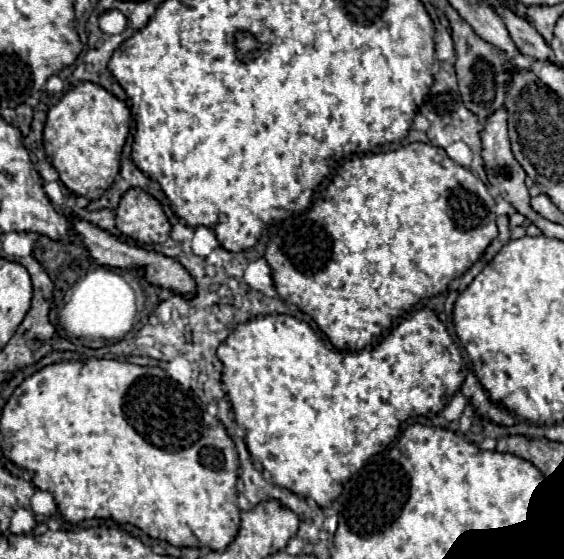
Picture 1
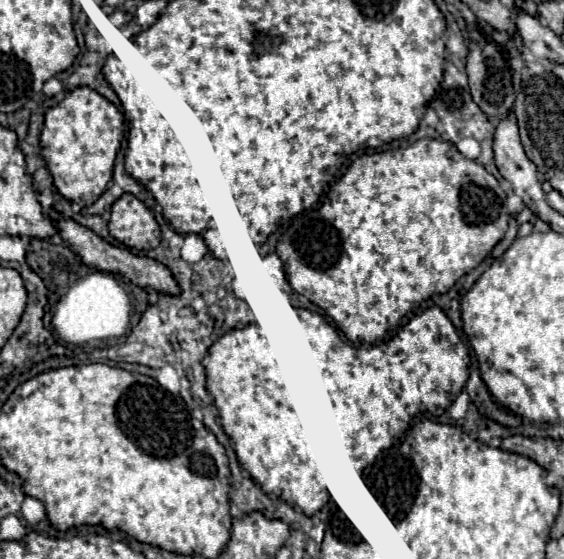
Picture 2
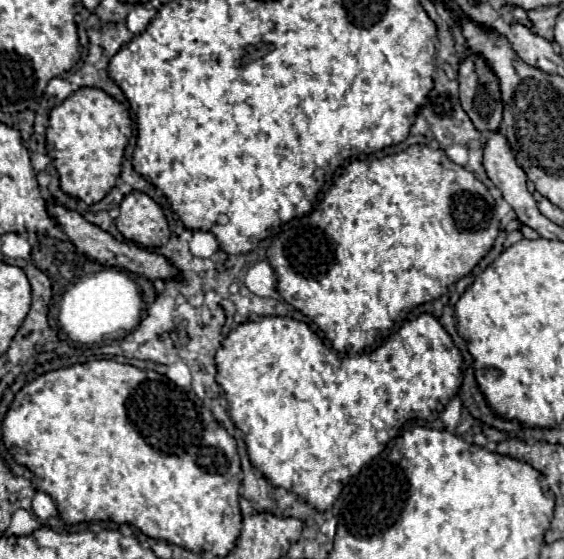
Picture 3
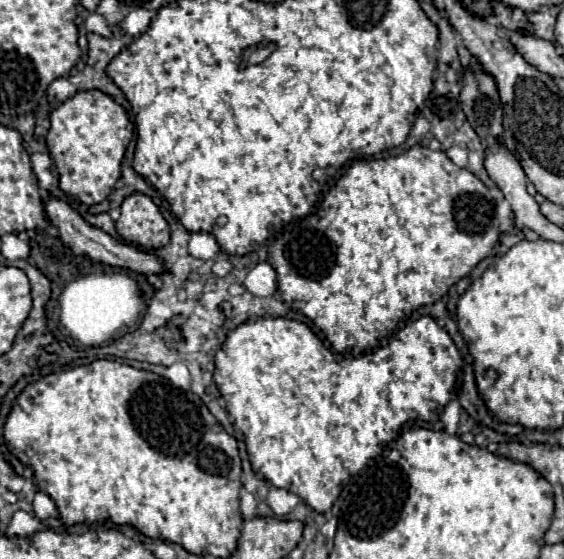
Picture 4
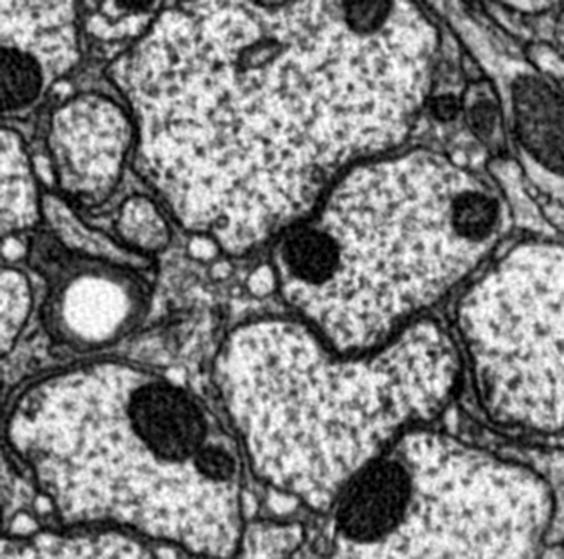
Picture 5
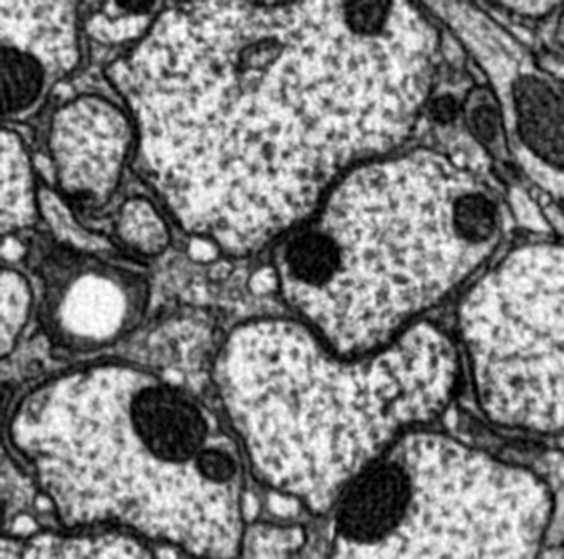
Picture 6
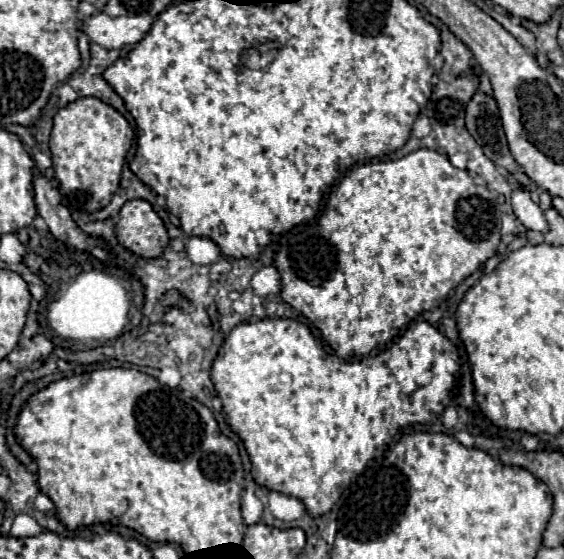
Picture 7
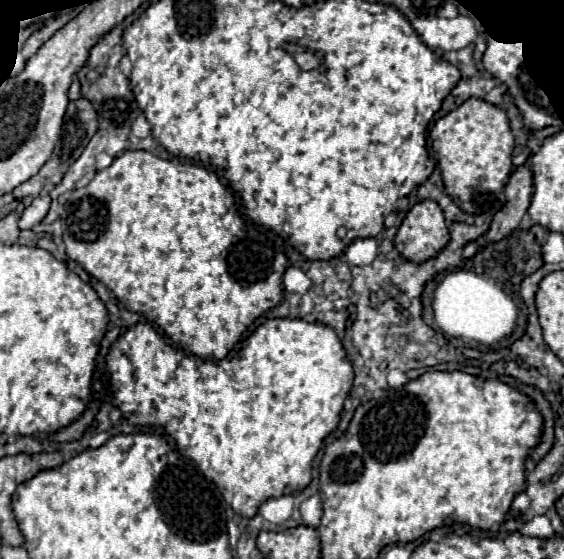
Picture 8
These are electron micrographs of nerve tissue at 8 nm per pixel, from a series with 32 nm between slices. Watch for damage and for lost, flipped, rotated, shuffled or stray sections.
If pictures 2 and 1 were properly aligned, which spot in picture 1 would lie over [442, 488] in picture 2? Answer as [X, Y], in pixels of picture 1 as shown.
[434, 493]

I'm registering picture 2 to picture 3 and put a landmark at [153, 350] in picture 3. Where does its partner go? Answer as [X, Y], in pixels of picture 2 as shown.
[143, 355]

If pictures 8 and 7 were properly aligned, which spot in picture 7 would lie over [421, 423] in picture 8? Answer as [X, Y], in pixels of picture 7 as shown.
[142, 423]

